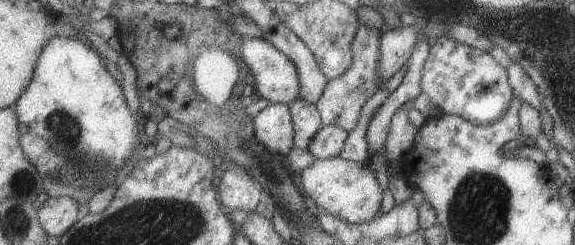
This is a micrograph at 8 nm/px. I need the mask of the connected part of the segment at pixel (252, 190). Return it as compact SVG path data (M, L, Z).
M227 170L218 186L220 200L227 210L253 212L261 202L265 188L245 172Z

